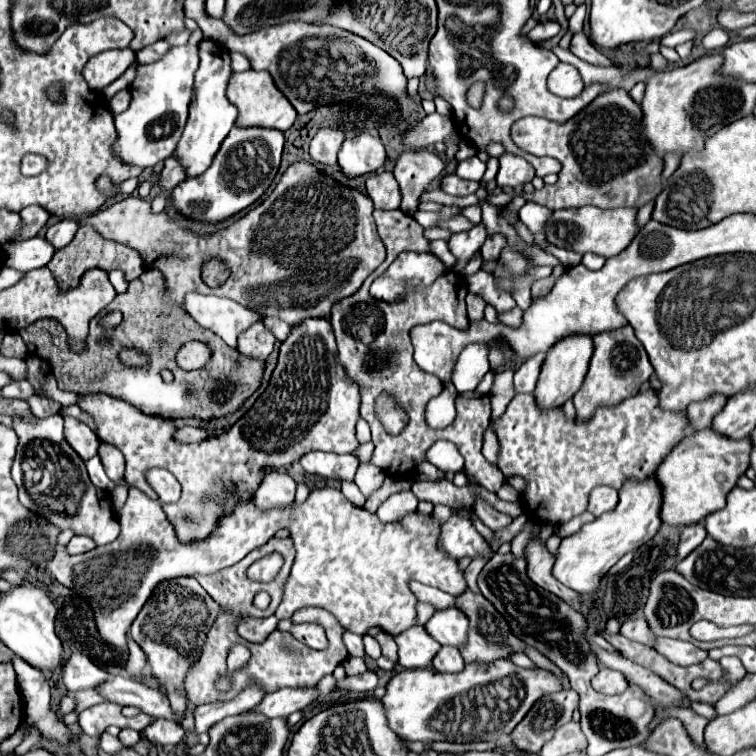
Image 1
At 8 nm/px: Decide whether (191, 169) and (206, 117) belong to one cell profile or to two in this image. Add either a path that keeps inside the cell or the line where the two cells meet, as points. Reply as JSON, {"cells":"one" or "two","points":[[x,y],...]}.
{"cells":"one","points":[[202,140]]}

